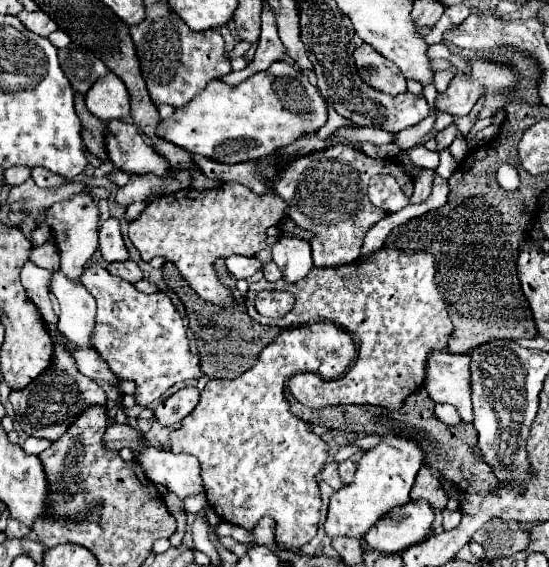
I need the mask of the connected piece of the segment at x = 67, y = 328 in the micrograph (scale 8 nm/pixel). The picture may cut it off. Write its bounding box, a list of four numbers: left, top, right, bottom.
[49,271,95,345]

